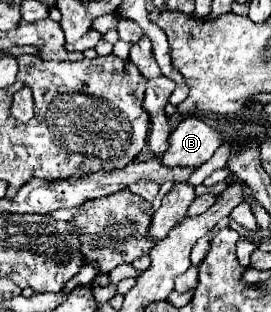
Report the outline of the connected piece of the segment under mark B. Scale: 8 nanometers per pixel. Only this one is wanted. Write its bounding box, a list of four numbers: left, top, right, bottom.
[161,118,221,166]

